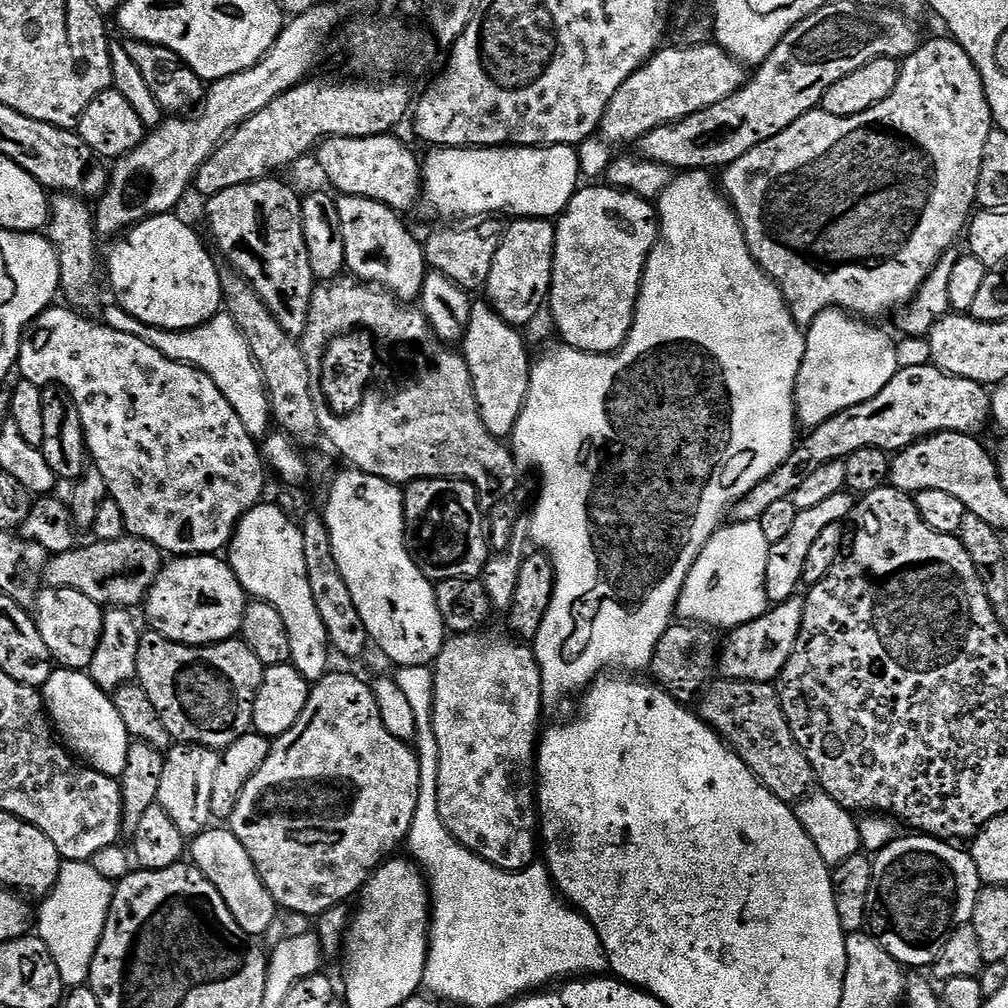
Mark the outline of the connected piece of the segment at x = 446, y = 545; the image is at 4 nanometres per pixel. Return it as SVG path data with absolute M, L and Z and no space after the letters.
M416 480L403 489L404 542L418 570L427 580L439 582L466 576L476 578L483 573L490 559L490 540L486 535L486 516L480 513L478 493L467 480Z

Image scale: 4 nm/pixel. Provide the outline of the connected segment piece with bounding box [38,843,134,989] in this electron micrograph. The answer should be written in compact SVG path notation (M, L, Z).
M119 843L106 846L106 850L98 850L98 854L94 854L90 862L64 860L60 866L58 882L52 887L52 891L39 901L38 935L42 942L46 942L50 954L54 958L54 966L58 966L58 974L62 974L65 989L82 988L87 985L90 966L94 962L98 942L102 938L102 930L106 926L106 918L112 901L113 882L119 882L122 878L126 878L129 872L133 871L134 860L129 849L120 847Z

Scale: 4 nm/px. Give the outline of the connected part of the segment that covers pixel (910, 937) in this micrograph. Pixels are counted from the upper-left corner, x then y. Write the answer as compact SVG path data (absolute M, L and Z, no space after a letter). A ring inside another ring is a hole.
M908 834L912 836L901 835L899 838L890 841L881 852L875 853L872 862L872 881L870 882L870 894L868 895L868 923L871 935L882 946L882 950L886 950L886 954L890 954L890 958L897 960L905 969L924 968L927 969L938 958L938 954L942 954L942 946L946 946L946 942L950 938L950 934L954 930L958 930L963 924L969 923L974 914L974 902L978 898L982 887L982 881L978 870L974 866L971 855L967 851L964 852L963 847L957 846L955 843L946 840L937 840L935 836L925 836L923 834Z

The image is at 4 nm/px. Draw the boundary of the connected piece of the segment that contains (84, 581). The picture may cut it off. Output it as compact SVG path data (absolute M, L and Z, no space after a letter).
M131 534L110 542L96 540L91 543L85 548L77 546L69 552L49 555L48 563L44 565L43 583L49 588L78 590L95 604L108 608L132 610L135 604L136 607L143 605L162 567L160 549Z

